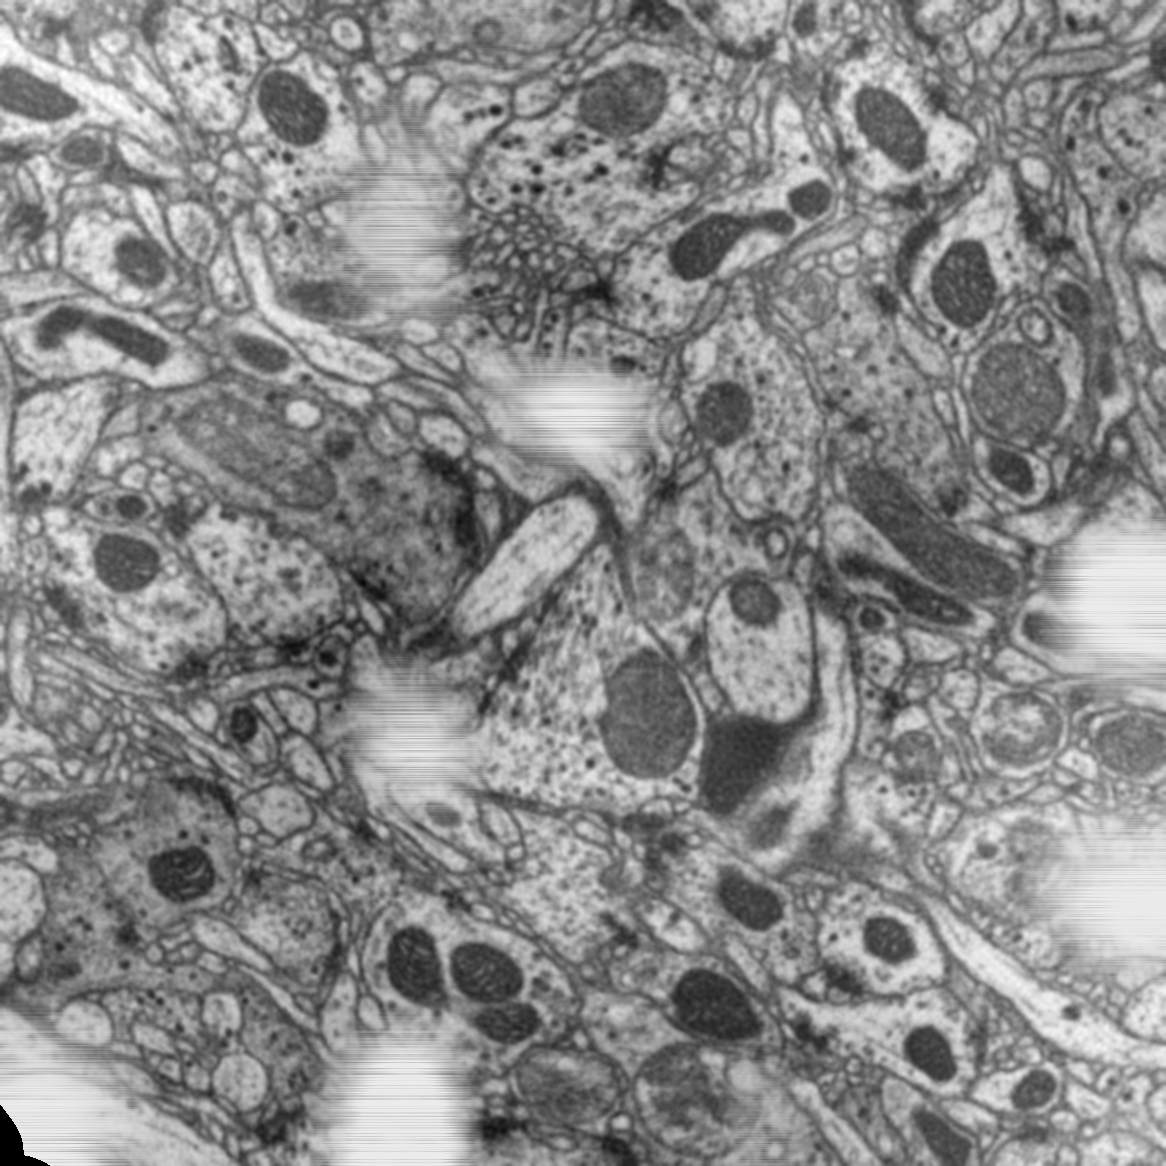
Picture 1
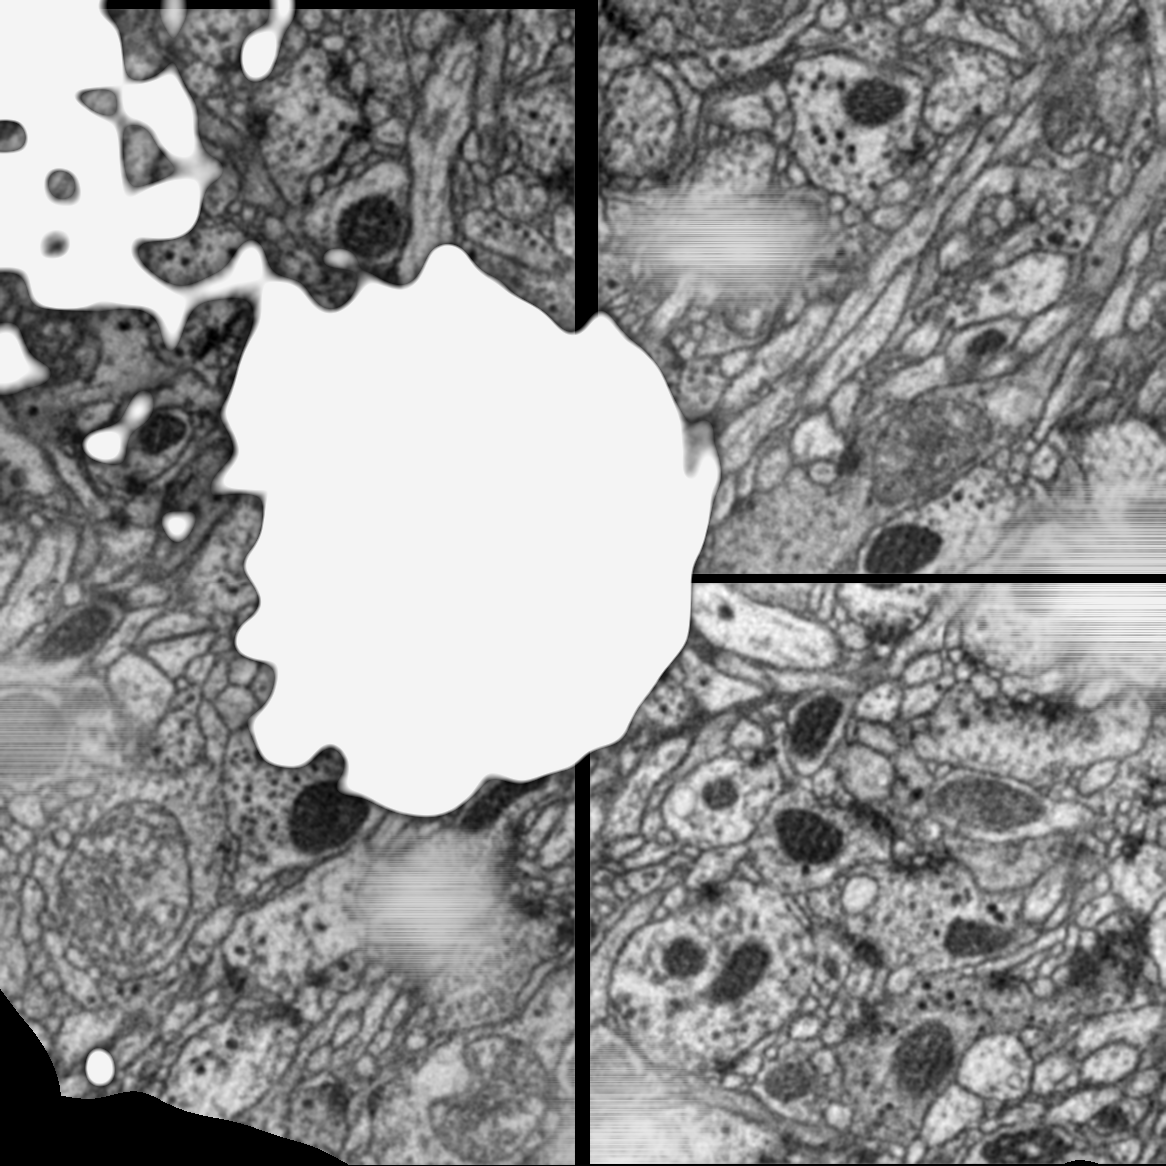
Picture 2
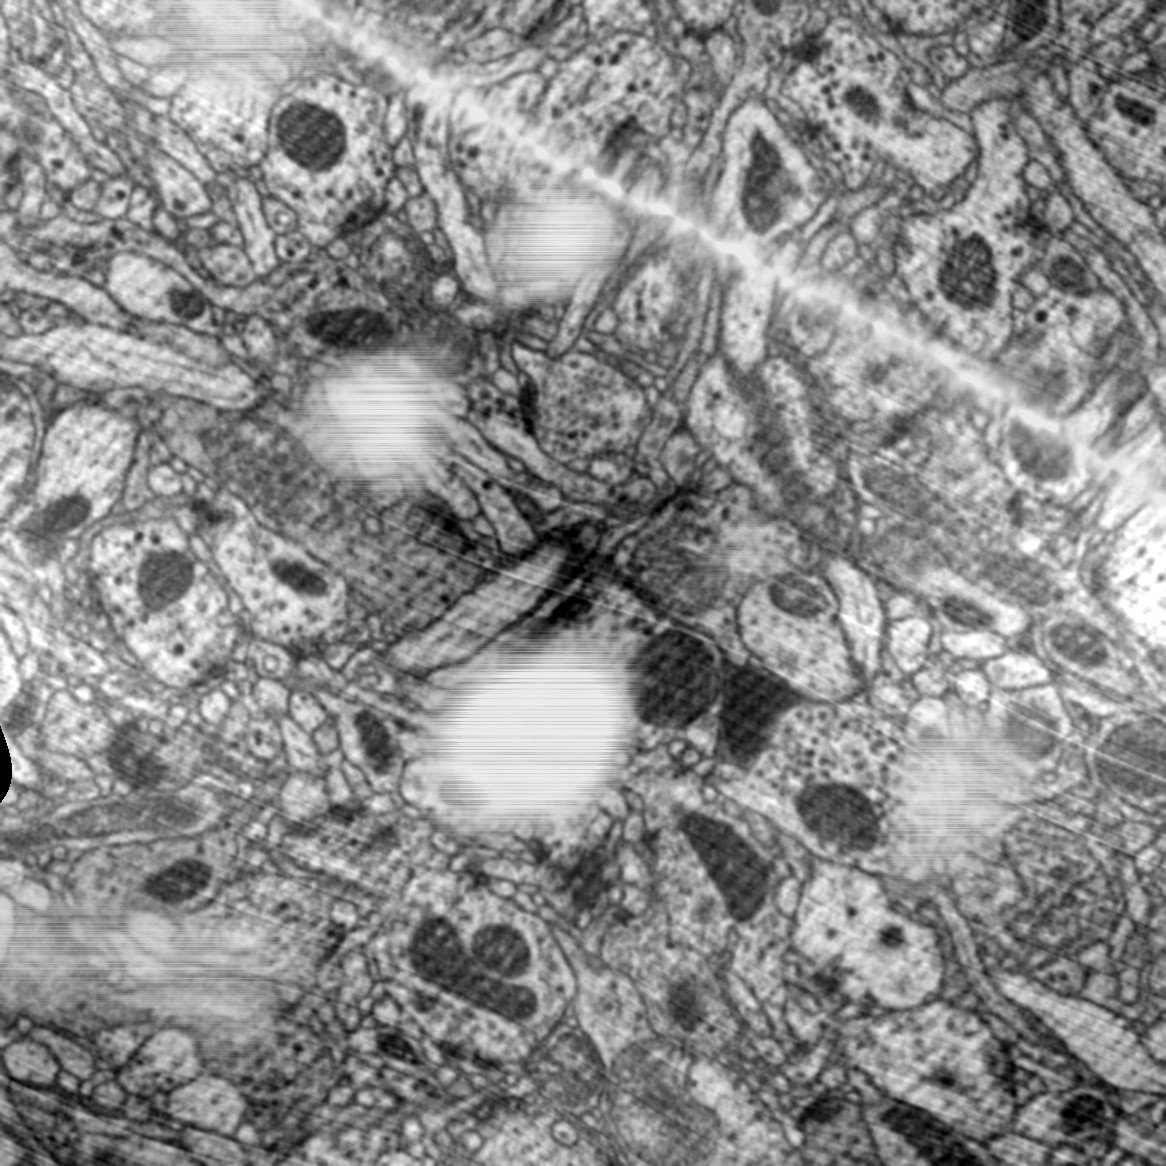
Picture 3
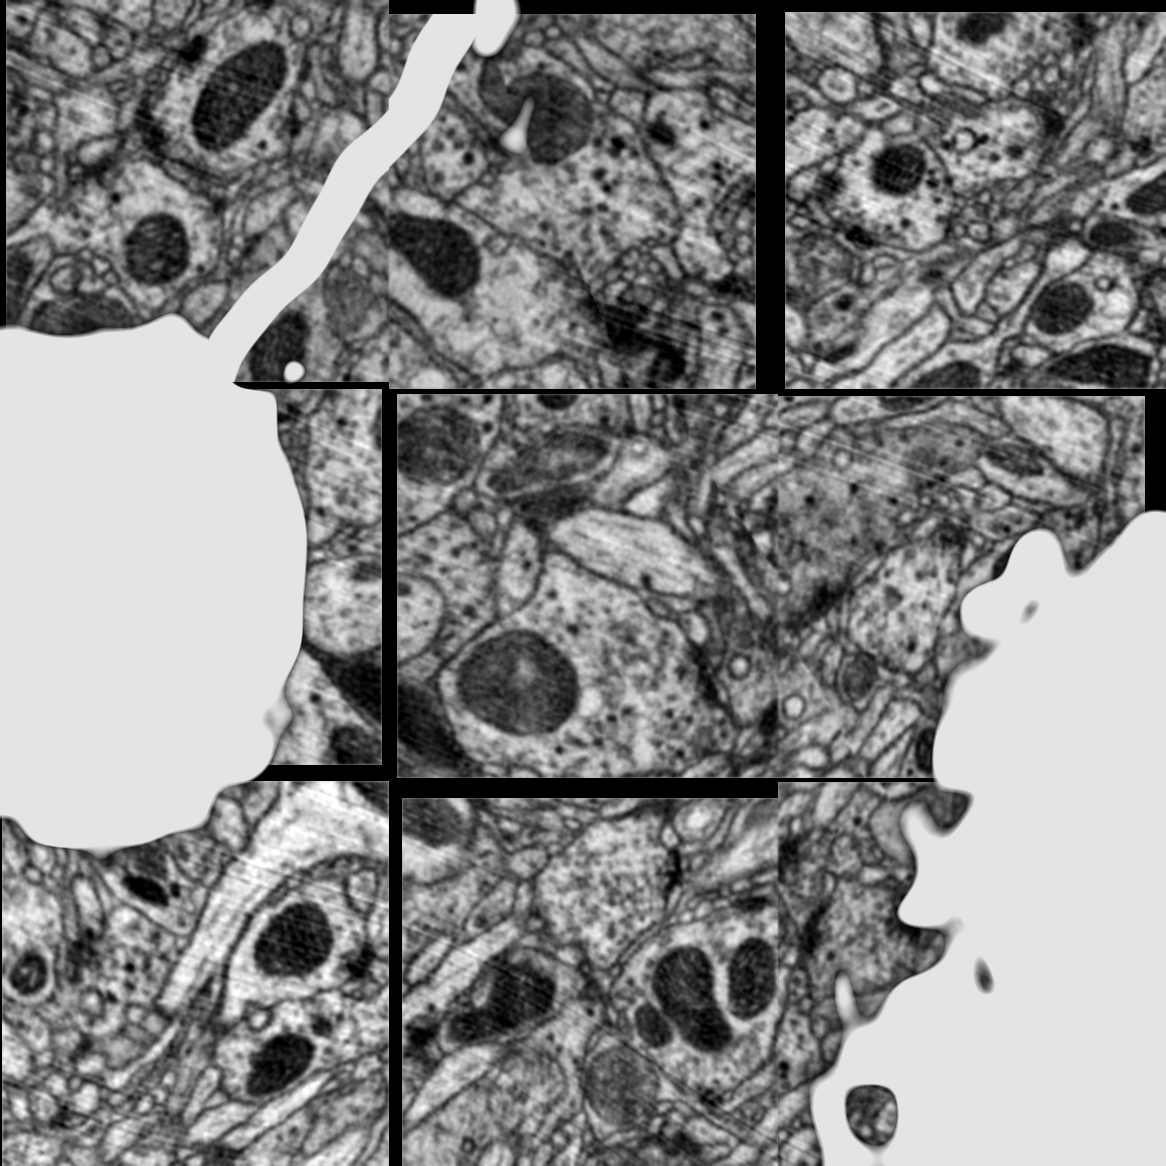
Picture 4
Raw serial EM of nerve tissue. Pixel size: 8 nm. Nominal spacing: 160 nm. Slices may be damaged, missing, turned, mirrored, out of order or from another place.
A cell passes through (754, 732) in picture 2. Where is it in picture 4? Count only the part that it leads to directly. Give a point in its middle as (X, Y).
(824, 728)

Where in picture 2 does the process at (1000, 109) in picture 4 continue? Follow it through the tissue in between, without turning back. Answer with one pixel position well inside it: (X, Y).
(969, 85)

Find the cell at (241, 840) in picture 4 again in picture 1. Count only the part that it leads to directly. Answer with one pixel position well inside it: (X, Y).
(947, 812)

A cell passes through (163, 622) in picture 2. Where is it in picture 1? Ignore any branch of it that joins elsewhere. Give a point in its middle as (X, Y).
(925, 647)

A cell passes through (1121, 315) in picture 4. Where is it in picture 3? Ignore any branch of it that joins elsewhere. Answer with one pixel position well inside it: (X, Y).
(149, 290)

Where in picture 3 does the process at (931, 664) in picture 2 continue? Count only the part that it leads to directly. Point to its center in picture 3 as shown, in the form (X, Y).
(274, 697)

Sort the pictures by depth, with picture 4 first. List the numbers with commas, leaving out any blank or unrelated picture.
4, 1, 3, 2

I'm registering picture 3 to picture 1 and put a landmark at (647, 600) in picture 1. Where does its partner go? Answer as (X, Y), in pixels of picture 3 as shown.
(667, 589)

